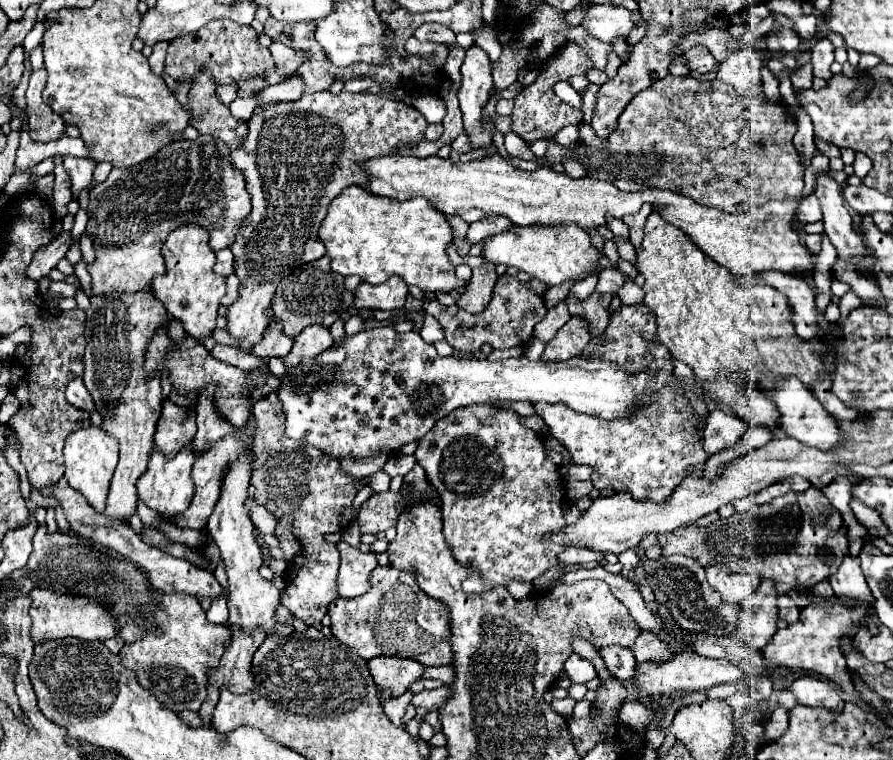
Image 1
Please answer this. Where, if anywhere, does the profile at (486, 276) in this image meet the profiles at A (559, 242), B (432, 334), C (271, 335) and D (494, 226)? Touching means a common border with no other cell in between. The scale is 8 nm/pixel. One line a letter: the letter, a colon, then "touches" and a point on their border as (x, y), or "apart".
A: touches (490, 261)
B: apart
C: apart
D: apart

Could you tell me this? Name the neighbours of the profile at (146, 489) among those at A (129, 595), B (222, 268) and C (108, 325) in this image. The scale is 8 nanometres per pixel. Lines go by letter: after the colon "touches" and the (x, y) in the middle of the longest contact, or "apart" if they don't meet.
A: apart
B: apart
C: touches (142, 474)

